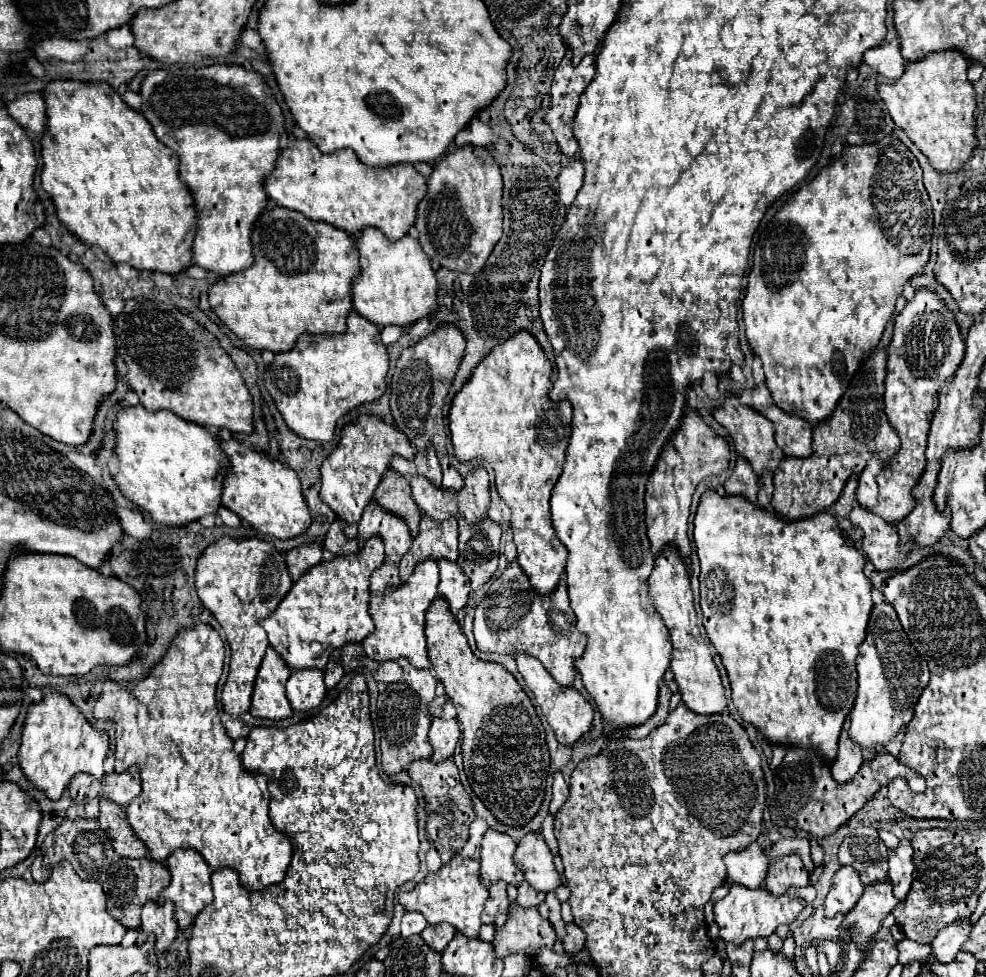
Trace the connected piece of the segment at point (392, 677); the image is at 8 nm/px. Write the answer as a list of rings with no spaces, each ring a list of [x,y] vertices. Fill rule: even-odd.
[[[382,663],[382,665],[378,665],[378,669],[376,669],[376,673],[374,673],[374,679],[378,681],[378,683],[396,683],[396,675],[400,673],[400,681],[402,681],[402,669],[400,669],[400,665],[398,663]]]

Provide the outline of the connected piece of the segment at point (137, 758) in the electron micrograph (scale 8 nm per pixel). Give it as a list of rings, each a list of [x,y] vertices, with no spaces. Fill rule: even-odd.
[[[200,623],[194,629],[184,629],[144,681],[132,685],[104,681],[102,697],[94,705],[94,717],[116,723],[116,773],[118,767],[138,765],[140,769],[142,793],[126,807],[126,815],[134,835],[150,851],[150,859],[166,863],[176,849],[194,849],[212,869],[230,867],[238,871],[242,887],[262,891],[284,879],[292,861],[292,843],[270,823],[268,777],[252,775],[242,767],[240,757],[232,749],[232,739],[220,725],[216,685],[222,675],[222,665],[224,643],[210,625]]]

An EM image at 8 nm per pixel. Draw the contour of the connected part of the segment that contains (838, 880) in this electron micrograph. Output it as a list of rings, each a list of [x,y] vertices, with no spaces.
[[[840,867],[840,871],[834,875],[830,891],[824,899],[826,917],[834,917],[838,913],[842,913],[842,915],[850,913],[850,909],[858,903],[862,893],[864,893],[864,885],[862,885],[858,873],[854,873],[854,869],[850,869],[850,867]]]

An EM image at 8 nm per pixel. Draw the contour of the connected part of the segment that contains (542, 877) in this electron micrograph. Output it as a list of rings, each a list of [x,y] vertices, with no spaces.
[[[528,833],[520,843],[518,843],[518,849],[514,853],[514,863],[518,865],[518,869],[524,873],[524,879],[538,891],[544,891],[544,893],[550,893],[550,891],[556,891],[556,887],[560,885],[560,875],[552,863],[552,853],[544,841],[544,837],[540,833]]]

